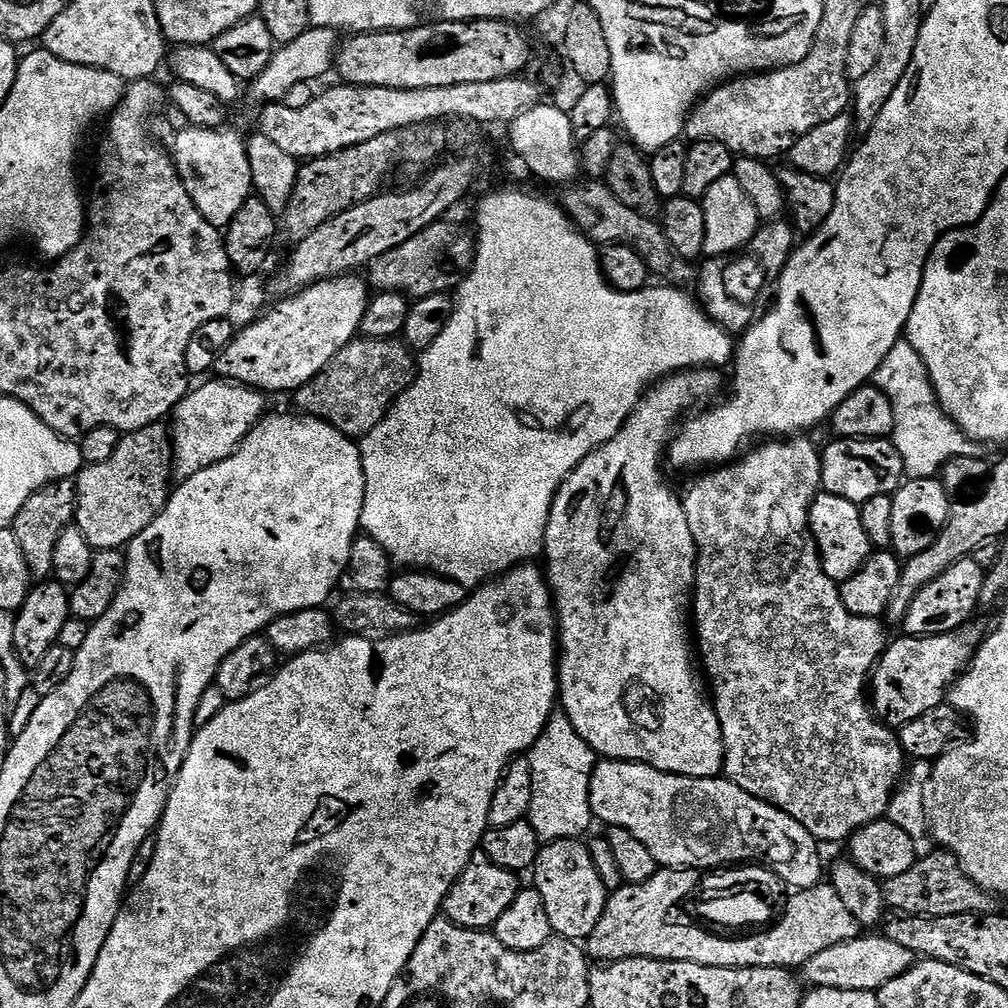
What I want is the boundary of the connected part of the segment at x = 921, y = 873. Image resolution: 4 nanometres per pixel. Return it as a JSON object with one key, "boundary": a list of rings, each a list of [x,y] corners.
{"boundary":[[[933,850],[929,856],[921,856],[916,865],[898,878],[883,881],[884,903],[893,913],[905,916],[957,916],[967,912],[984,914],[989,911],[989,893],[979,888],[962,871],[953,852]]]}

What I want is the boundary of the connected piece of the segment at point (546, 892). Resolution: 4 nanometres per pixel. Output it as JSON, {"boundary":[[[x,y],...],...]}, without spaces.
{"boundary":[[[580,838],[545,843],[536,856],[535,872],[534,887],[538,890],[538,894],[542,894],[542,903],[546,905],[546,914],[550,917],[553,933],[564,940],[587,941],[588,937],[592,935],[594,926],[598,926],[610,895],[604,889],[602,878],[598,878],[598,870],[594,870],[594,858],[590,858],[587,843]]]}

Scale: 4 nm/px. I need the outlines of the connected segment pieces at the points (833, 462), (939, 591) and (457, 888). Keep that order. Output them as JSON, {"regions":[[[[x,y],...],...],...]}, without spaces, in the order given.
{"regions":[[[[833,439],[821,453],[823,491],[861,505],[870,498],[891,496],[903,483],[904,462],[889,439]]],[[[965,558],[954,562],[950,570],[938,574],[934,582],[922,586],[910,606],[910,610],[902,621],[902,632],[906,636],[941,636],[947,632],[953,632],[969,623],[981,607],[980,595],[984,585],[984,574],[986,569],[978,566],[971,558]]],[[[478,850],[470,858],[468,865],[462,870],[462,874],[450,886],[450,890],[444,899],[442,909],[443,919],[454,922],[463,928],[491,929],[506,914],[510,902],[520,892],[522,887],[521,877],[517,873],[506,870],[502,866],[494,866],[488,855]]]]}

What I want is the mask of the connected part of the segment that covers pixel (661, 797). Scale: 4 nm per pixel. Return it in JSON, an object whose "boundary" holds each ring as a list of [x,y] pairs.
{"boundary":[[[601,759],[597,763],[592,781],[590,782],[590,806],[592,807],[593,817],[597,821],[600,820],[604,826],[608,828],[621,828],[622,830],[630,830],[630,834],[634,834],[634,838],[638,838],[638,842],[642,842],[642,846],[646,846],[646,850],[650,850],[650,854],[654,854],[657,865],[661,869],[666,868],[695,868],[697,870],[720,870],[725,866],[740,866],[745,862],[759,862],[767,867],[769,871],[784,880],[787,887],[792,890],[803,890],[813,888],[816,884],[821,883],[826,868],[820,865],[820,848],[821,845],[806,830],[806,826],[799,824],[794,818],[776,808],[772,804],[768,804],[764,800],[760,800],[757,796],[752,796],[746,790],[742,790],[737,784],[733,784],[727,778],[694,778],[693,776],[679,776],[678,774],[670,774],[669,772],[659,772],[656,768],[652,768],[648,764],[636,764],[633,760],[605,760]]]}

